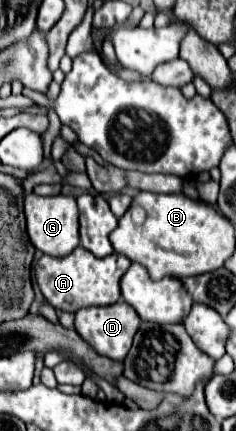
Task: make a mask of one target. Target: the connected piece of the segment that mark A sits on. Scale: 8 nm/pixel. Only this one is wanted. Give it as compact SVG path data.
M77 246L71 254L57 258L57 256L43 256L35 266L37 284L53 308L65 312L77 312L85 306L109 306L119 302L121 290L119 280L131 266L131 260L121 254L109 254L105 258L95 258L89 250Z

